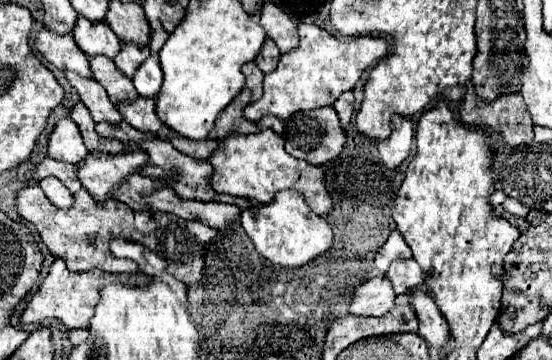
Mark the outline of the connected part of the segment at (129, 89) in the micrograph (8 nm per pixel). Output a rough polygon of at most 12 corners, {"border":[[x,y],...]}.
{"border":[[106,56],[90,58],[112,104],[138,98],[132,80]]}

